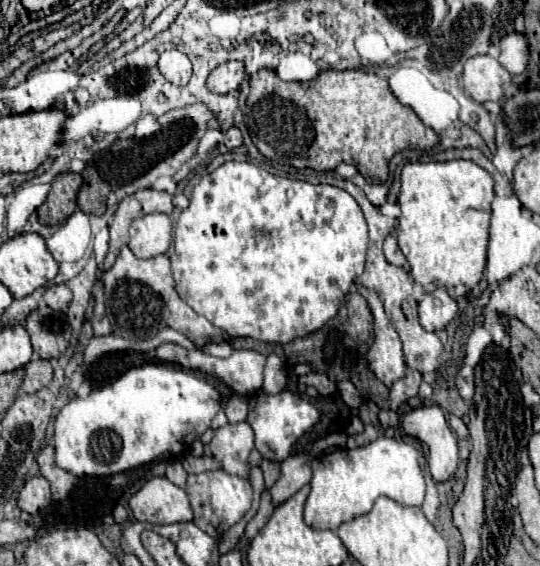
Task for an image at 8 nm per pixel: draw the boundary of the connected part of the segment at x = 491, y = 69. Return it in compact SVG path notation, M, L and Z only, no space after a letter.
M490 55L470 57L464 65L464 91L478 103L502 101L512 75Z

